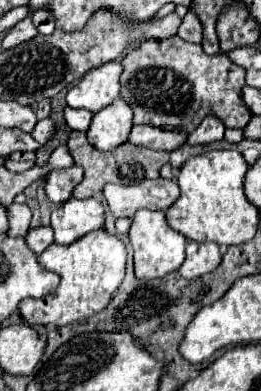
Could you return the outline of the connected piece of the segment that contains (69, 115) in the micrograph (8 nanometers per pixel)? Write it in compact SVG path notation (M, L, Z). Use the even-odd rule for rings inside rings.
M65 108L65 122L71 130L79 130L79 132L87 132L89 124L93 120L93 112L89 110L75 110L75 108Z

